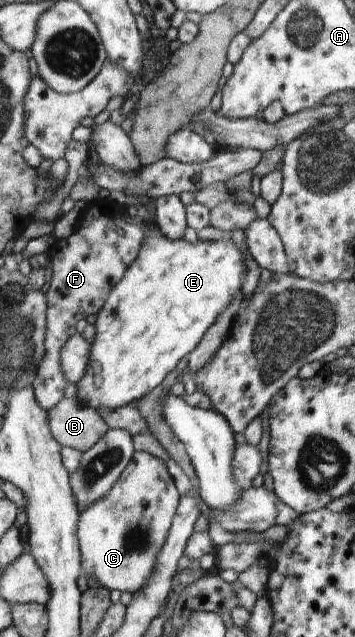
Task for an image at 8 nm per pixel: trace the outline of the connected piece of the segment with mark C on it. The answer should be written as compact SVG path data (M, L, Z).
M135 451L125 470L113 484L109 494L97 502L93 502L83 511L79 520L79 540L82 543L83 572L95 578L102 587L119 592L141 592L149 582L157 566L157 556L163 544L169 538L170 527L177 517L178 507L181 505L181 493L170 475L166 462L159 460L150 452Z

